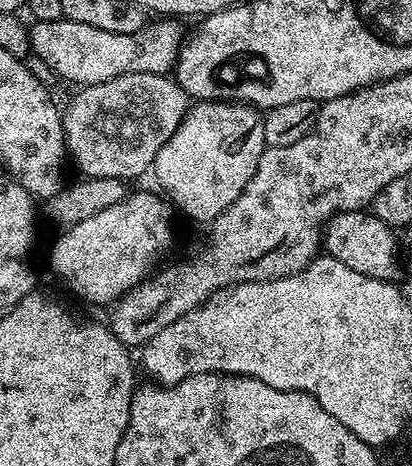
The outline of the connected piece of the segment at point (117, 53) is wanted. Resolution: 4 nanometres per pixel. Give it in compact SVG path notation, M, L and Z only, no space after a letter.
M61 16L56 21L35 21L30 26L31 53L49 72L72 81L75 87L105 83L126 73L170 74L181 50L179 25L175 19L155 19L133 35L117 35Z

